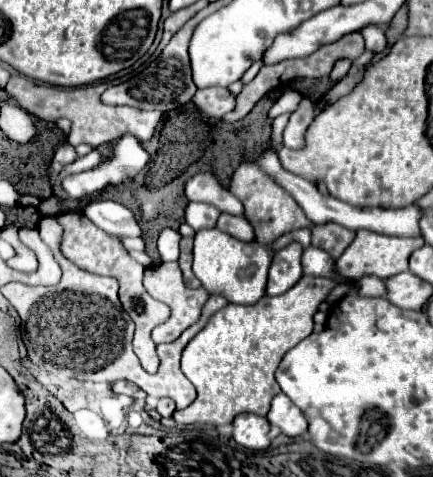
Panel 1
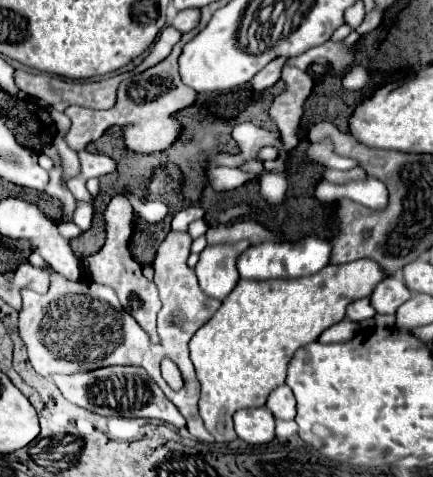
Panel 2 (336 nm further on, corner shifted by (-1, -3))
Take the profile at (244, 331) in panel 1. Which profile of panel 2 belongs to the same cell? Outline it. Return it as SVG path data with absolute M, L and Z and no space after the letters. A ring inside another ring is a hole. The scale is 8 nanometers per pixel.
M357 260L349 264L329 264L313 276L295 278L295 280L239 280L235 290L223 300L221 308L215 316L201 326L191 342L191 360L197 370L197 378L201 382L201 400L199 412L205 422L205 428L213 434L217 442L231 442L237 438L233 426L233 414L241 408L257 408L265 406L267 396L277 386L285 384L287 378L287 364L293 358L295 350L315 342L323 330L341 322L345 318L345 308L359 300L367 298L373 288L385 278L381 268L373 260Z

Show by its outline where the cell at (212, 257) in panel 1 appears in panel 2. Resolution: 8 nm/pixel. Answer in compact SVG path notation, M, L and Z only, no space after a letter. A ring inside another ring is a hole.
M243 240L239 244L207 246L201 252L195 274L199 278L199 286L207 296L223 300L237 286L239 272L235 260L237 254L243 252L247 246L249 246L247 240Z

